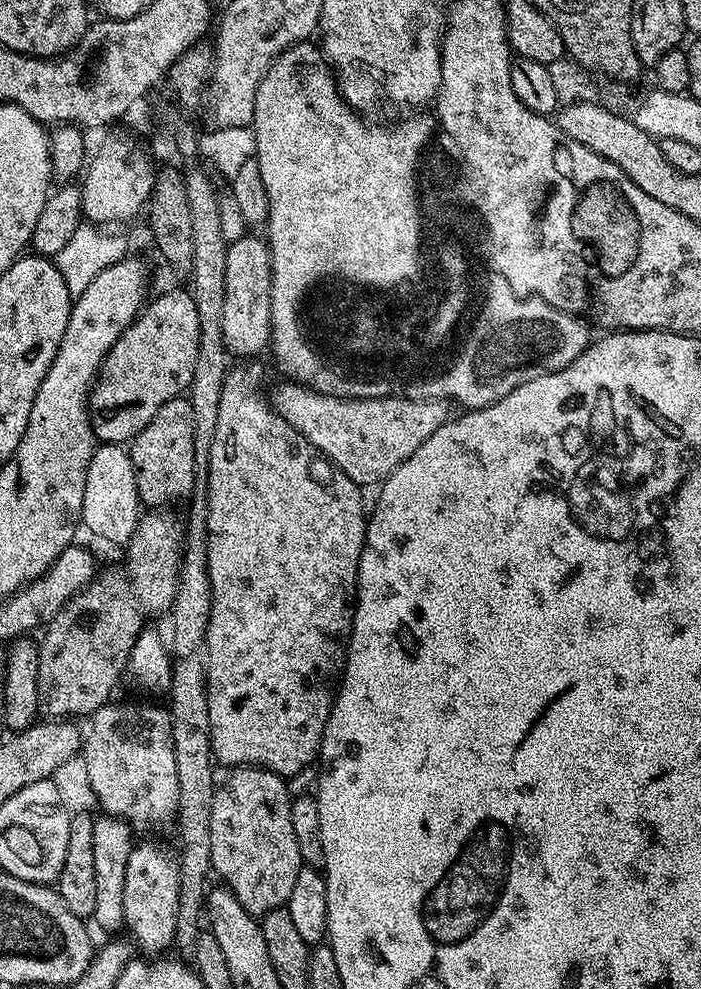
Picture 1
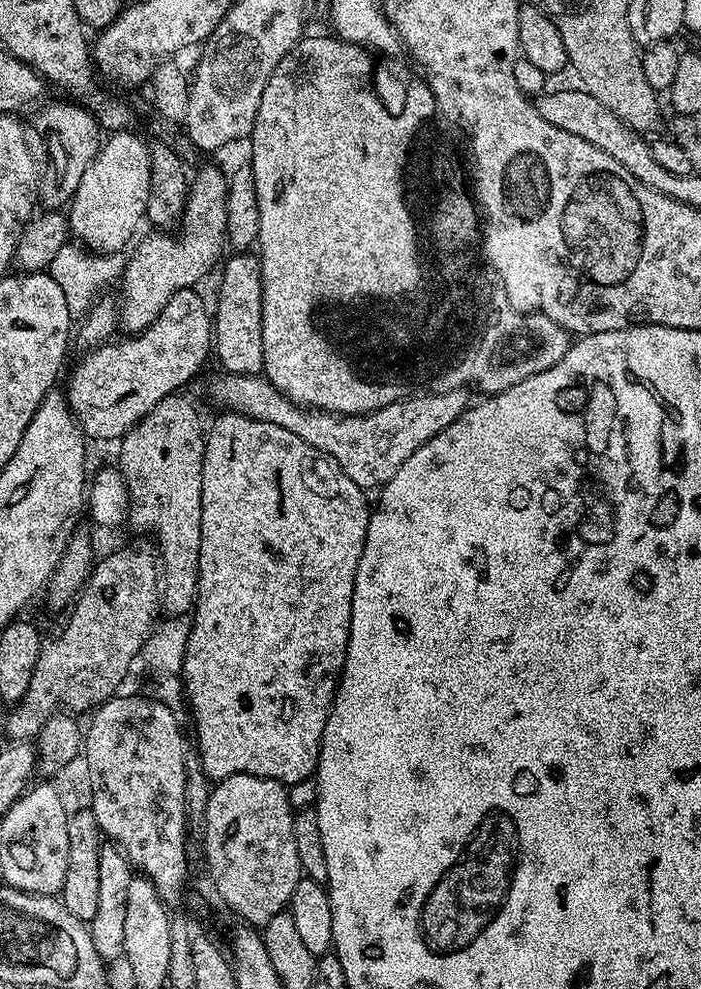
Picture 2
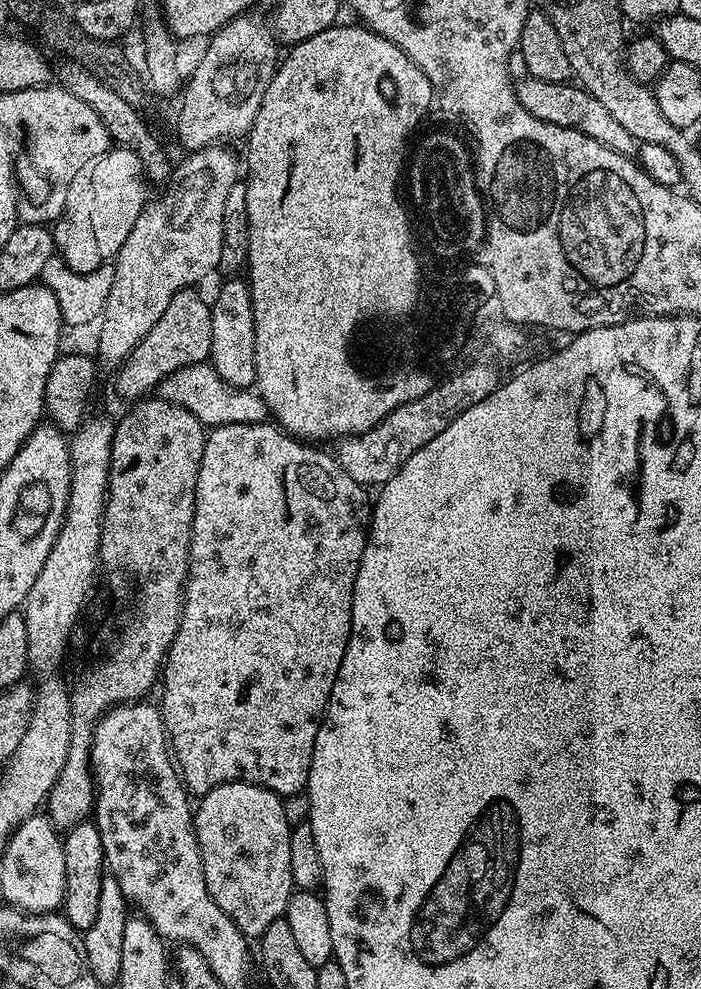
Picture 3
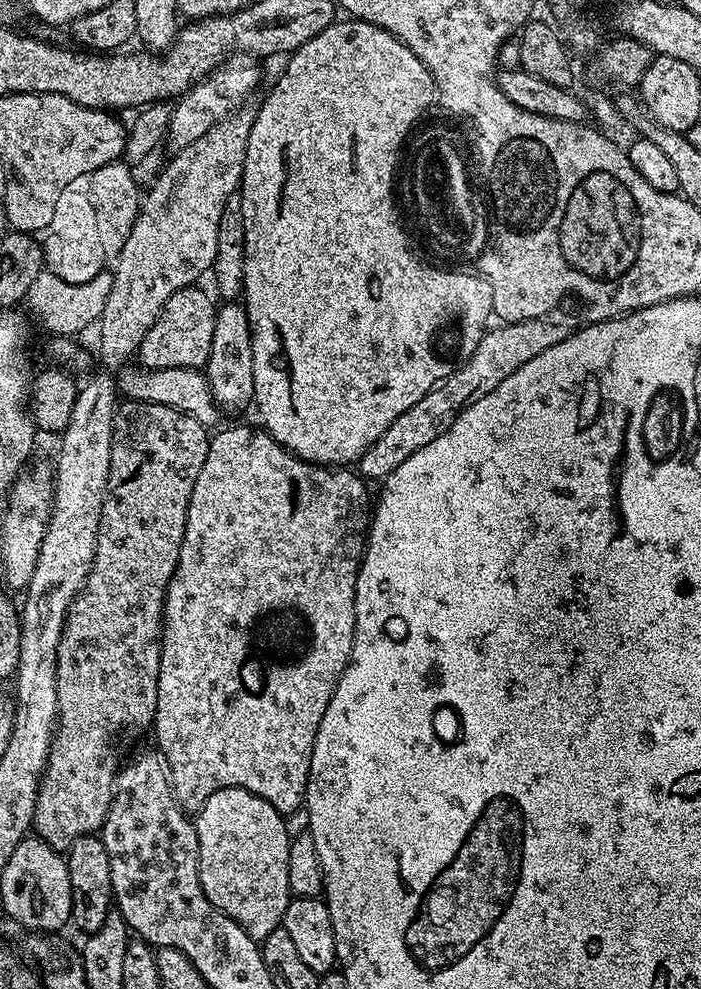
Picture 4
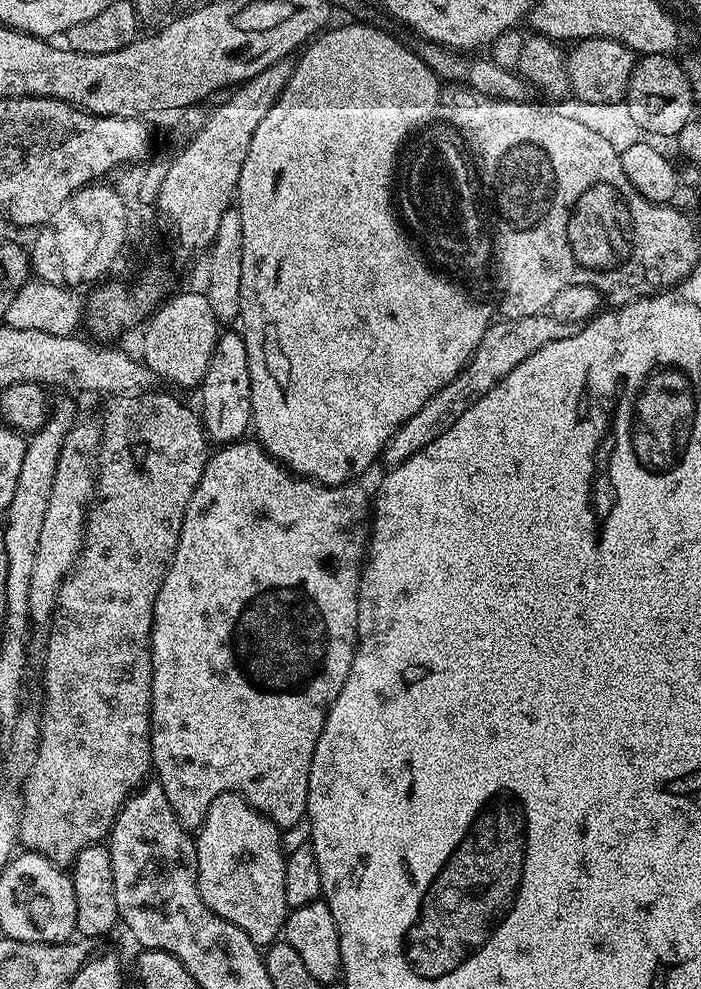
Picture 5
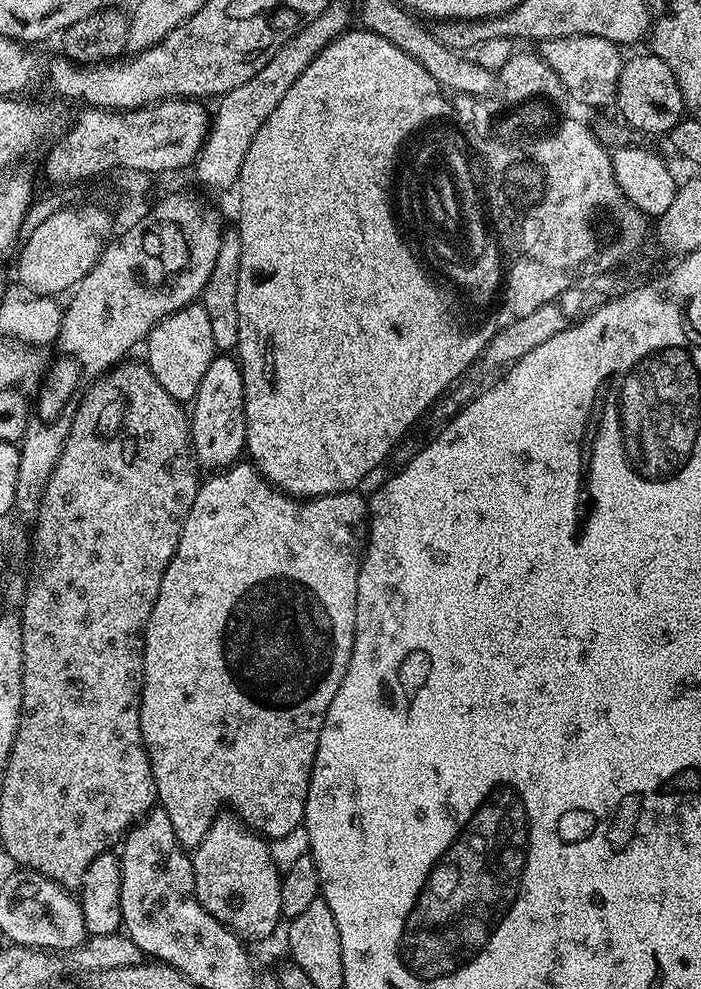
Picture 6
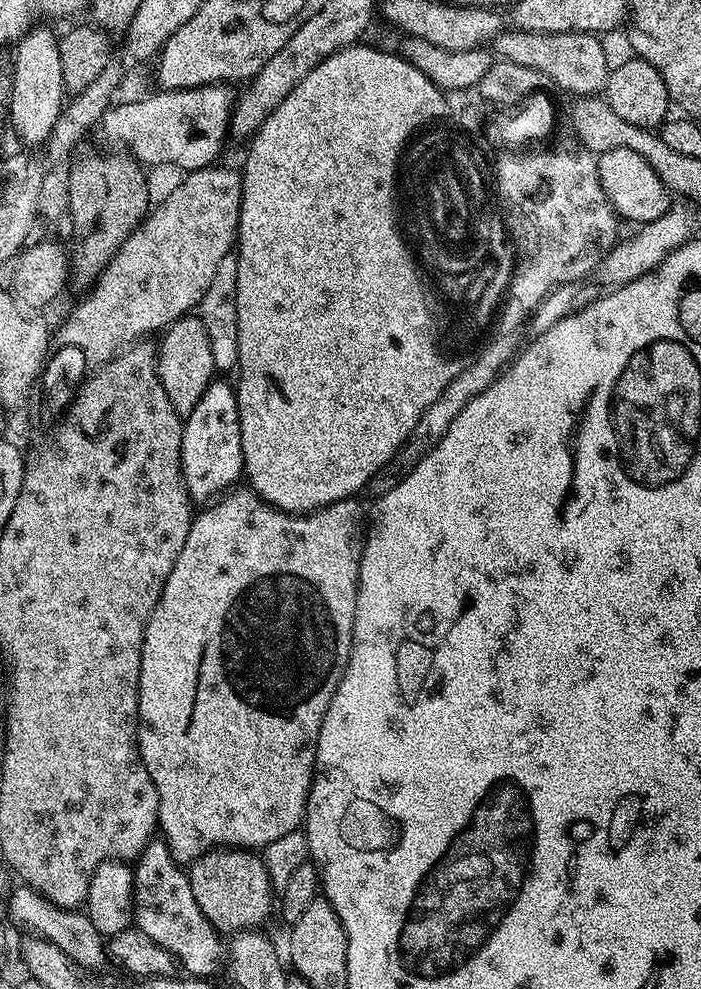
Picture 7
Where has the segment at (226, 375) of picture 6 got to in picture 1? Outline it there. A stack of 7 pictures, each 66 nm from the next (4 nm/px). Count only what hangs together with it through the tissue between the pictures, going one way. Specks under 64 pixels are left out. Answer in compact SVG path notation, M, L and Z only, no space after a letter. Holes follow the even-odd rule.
M263 235L233 239L226 254L226 295L222 301L222 338L233 357L256 358L263 348L265 351L269 347L271 281L272 255L267 239Z

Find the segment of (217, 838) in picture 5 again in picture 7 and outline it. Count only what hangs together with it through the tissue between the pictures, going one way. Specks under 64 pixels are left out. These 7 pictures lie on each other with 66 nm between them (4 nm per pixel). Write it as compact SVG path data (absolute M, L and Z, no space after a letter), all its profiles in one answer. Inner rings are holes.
M217 846L192 861L188 877L198 910L206 914L208 921L221 934L259 929L260 923L271 912L273 915L274 889L263 859L255 851Z

